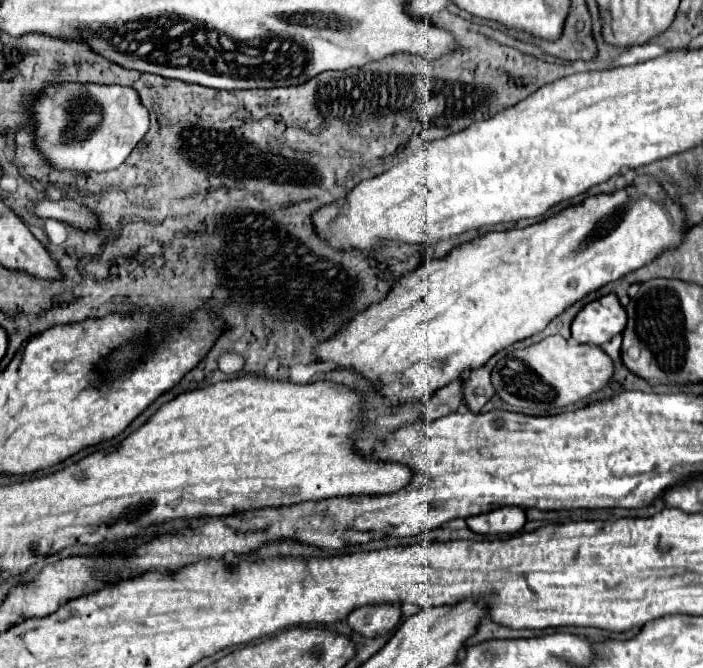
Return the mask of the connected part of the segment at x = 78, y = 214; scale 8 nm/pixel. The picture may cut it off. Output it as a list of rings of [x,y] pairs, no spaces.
[[[43,200],[43,202],[37,202],[35,214],[43,216],[43,218],[55,218],[55,220],[69,222],[69,224],[81,228],[81,230],[89,230],[89,228],[95,226],[93,214],[85,206],[81,206],[73,200],[59,200],[59,202]]]

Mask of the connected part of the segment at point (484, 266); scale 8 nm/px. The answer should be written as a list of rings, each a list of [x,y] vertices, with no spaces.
[[[639,176],[635,180],[633,186],[629,188],[623,188],[623,190],[617,190],[615,194],[599,194],[599,196],[589,196],[583,204],[577,204],[577,206],[569,206],[565,208],[563,212],[543,220],[543,222],[537,222],[533,226],[527,226],[527,228],[513,228],[513,230],[507,230],[507,232],[489,232],[469,244],[461,244],[459,248],[455,248],[453,252],[449,252],[445,258],[441,260],[431,260],[431,262],[425,262],[421,264],[415,272],[409,272],[407,276],[403,276],[401,280],[397,280],[397,284],[393,286],[391,294],[387,294],[385,300],[381,300],[379,304],[371,304],[371,308],[367,308],[367,312],[355,316],[349,324],[345,324],[345,328],[333,336],[331,340],[319,344],[315,348],[315,354],[319,356],[319,360],[325,360],[325,362],[335,362],[339,364],[341,368],[351,368],[351,370],[357,370],[361,372],[363,376],[371,378],[375,384],[377,384],[377,390],[391,402],[391,404],[399,404],[399,402],[409,402],[413,398],[421,400],[429,394],[433,394],[435,390],[447,386],[449,382],[457,380],[459,374],[463,370],[471,370],[471,368],[479,368],[483,366],[493,354],[497,354],[499,350],[511,346],[513,342],[517,340],[523,340],[523,338],[529,338],[537,332],[543,332],[545,326],[555,318],[559,316],[561,312],[565,312],[571,304],[579,302],[581,298],[585,298],[587,294],[599,290],[601,286],[613,282],[613,280],[619,280],[621,276],[625,276],[627,272],[633,272],[645,264],[649,264],[655,256],[659,256],[665,248],[671,248],[675,244],[681,242],[685,234],[685,220],[683,220],[683,212],[679,208],[679,204],[671,202],[663,188],[651,178],[651,176]]]

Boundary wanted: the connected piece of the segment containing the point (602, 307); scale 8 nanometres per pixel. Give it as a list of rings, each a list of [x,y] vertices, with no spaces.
[[[607,294],[589,302],[575,316],[571,324],[571,336],[581,344],[605,344],[613,336],[621,334],[627,324],[627,314],[615,294]]]

